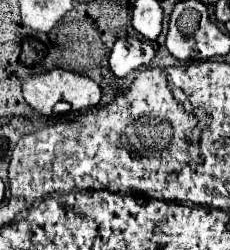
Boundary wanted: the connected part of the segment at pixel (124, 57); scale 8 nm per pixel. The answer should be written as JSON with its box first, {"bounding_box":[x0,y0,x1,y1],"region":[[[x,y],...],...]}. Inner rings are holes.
{"bounding_box":[108,37,156,77],"region":[[[120,37],[110,51],[108,63],[116,77],[126,77],[130,71],[148,67],[154,55],[156,51],[148,41],[140,41],[136,37]]]}

